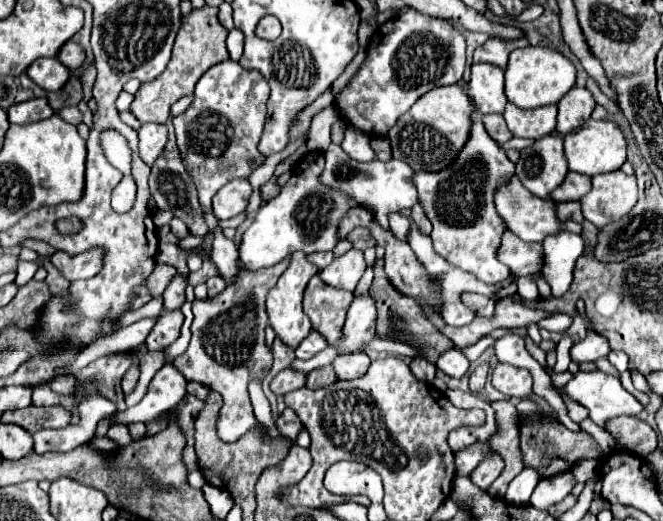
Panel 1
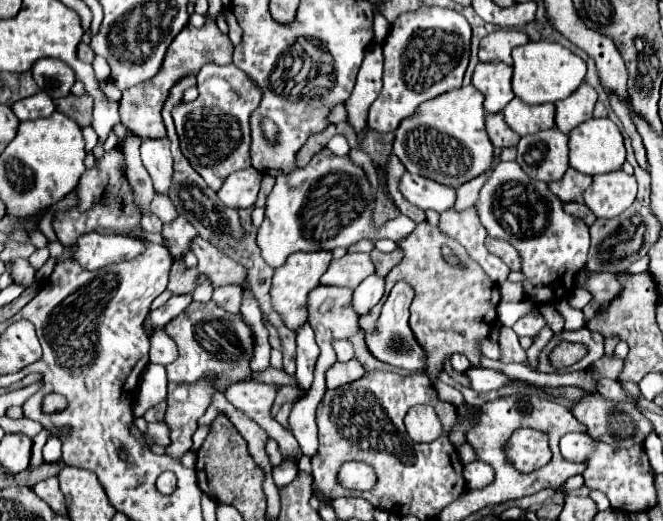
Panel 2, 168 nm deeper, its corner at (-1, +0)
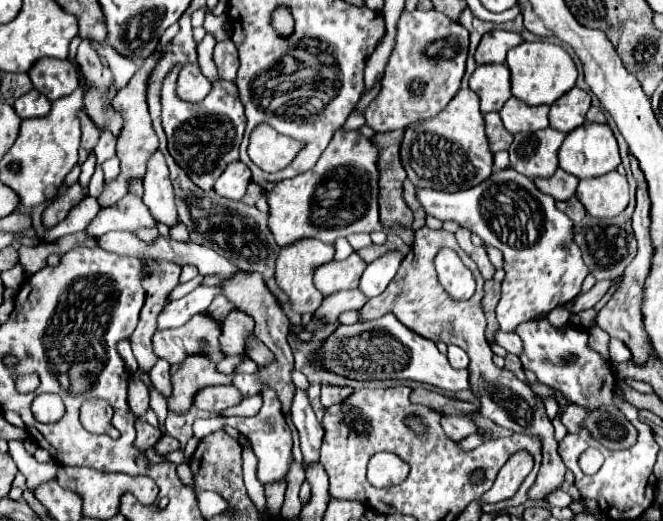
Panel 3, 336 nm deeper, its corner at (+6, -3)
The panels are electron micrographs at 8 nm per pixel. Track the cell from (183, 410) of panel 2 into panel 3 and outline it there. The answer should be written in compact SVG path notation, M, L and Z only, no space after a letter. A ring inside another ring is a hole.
M190 355L172 367L172 397L168 399L168 409L174 413L184 413L192 407L194 393L206 385L218 385L218 381L232 381L234 373L222 375L214 369L214 361L206 355Z

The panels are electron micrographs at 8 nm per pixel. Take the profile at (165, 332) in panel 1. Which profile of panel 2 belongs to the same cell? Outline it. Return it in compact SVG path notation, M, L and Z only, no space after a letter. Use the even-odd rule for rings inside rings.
M165 328L153 330L149 358L151 358L153 364L161 364L161 366L167 366L177 358L177 346L173 344L173 338L167 336Z

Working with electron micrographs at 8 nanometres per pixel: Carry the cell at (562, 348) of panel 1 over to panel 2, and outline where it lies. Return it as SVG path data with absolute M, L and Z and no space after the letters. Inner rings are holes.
M561 298L557 304L555 304L557 311L564 317L564 328L567 330L578 330L586 325L586 320L582 310L572 308L567 298Z

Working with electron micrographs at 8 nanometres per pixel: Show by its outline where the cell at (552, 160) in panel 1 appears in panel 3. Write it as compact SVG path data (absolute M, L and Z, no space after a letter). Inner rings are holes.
M550 127L534 133L518 133L508 149L510 167L518 173L536 179L550 177L558 167L558 149L564 141L564 133Z

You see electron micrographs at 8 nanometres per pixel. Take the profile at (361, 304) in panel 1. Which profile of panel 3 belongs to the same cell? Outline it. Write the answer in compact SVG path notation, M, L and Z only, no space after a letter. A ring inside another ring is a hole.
M388 251L386 255L372 261L360 279L360 289L364 291L364 295L368 297L380 295L396 275L402 259L404 257L400 251Z

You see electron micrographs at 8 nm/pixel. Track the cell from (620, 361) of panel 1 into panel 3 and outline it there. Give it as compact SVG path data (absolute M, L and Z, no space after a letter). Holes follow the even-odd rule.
M610 339L610 359L614 361L614 363L624 363L624 361L628 361L632 355L630 355L630 351L626 351L626 345L622 343L622 341L618 341L618 339Z

